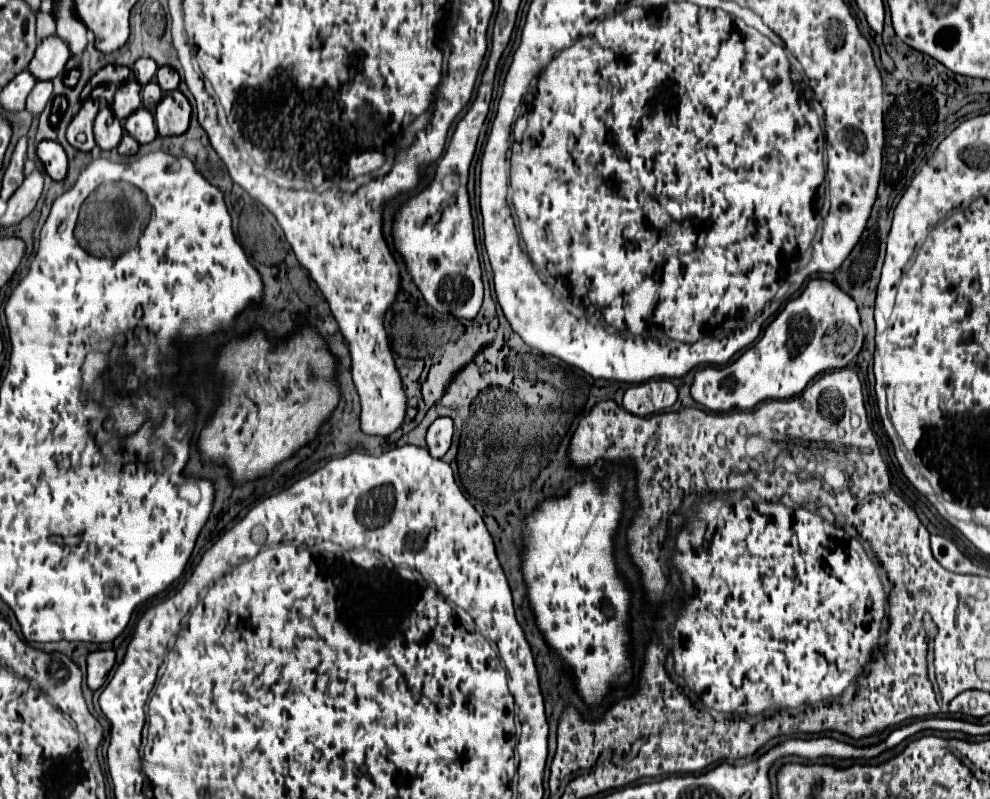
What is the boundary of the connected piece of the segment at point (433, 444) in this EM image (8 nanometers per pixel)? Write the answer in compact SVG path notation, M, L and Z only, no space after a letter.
M447 416L437 418L427 430L427 448L431 456L443 458L451 446L451 438L453 438L453 420Z

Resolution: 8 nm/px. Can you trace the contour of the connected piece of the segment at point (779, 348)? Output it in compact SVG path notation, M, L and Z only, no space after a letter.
M811 280L801 292L801 296L791 300L781 310L781 314L765 328L763 338L755 346L745 350L735 362L723 368L707 366L703 370L697 370L691 384L691 396L713 412L751 410L765 400L789 400L801 394L815 376L825 374L827 370L851 366L863 348L863 340L865 332L861 328L861 318L853 298L847 296L839 286L835 286L829 280Z

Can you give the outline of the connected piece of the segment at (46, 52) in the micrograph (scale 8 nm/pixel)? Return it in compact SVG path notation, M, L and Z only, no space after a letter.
M51 36L37 46L35 56L29 64L29 72L35 76L35 80L53 80L63 70L67 60L69 60L67 44L59 40L59 36Z

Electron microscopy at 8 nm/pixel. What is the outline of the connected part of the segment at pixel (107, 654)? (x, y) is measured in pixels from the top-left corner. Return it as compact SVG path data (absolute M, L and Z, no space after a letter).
M95 650L87 656L87 686L97 690L105 684L109 670L115 664L115 650Z

